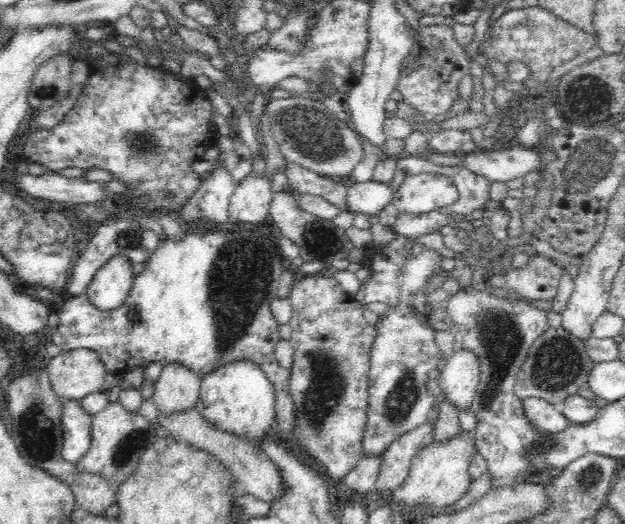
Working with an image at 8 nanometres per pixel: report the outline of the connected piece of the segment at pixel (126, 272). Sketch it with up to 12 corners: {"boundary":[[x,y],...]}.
{"boundary":[[113,257],[86,296],[104,313],[121,308],[133,285],[132,263]]}

